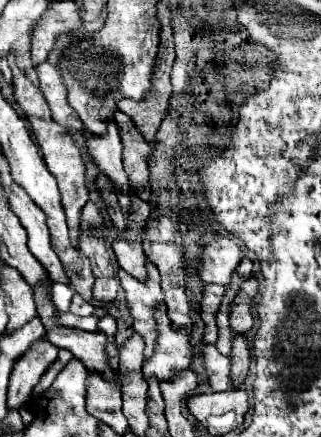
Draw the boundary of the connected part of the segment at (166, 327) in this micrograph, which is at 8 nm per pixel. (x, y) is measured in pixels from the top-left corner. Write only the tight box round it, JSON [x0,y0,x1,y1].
[142,305,192,381]

